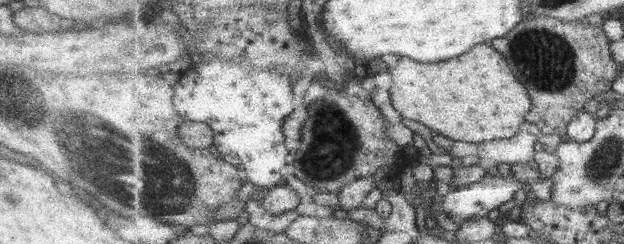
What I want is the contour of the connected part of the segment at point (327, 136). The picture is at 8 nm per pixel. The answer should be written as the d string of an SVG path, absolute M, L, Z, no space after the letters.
M338 89L329 90L323 100L307 106L308 117L303 123L302 145L292 158L293 175L307 187L340 194L343 187L373 176L383 169L385 177L399 178L406 166L415 161L405 149L396 145L387 131L387 119L377 105L359 95L349 95Z

